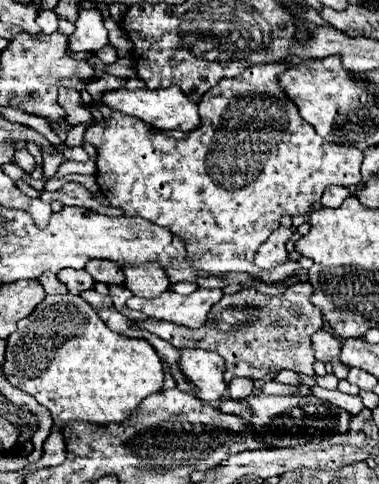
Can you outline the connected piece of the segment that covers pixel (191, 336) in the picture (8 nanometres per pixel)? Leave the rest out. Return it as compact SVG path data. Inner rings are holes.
M308 282L296 284L294 286L294 302L282 298L282 306L276 318L266 318L266 308L260 306L234 306L232 294L226 294L222 298L222 310L212 308L208 322L198 328L186 328L186 326L176 326L176 324L166 324L158 320L142 320L136 322L138 328L144 328L162 340L170 342L176 348L204 348L218 352L226 360L226 380L230 382L236 376L246 376L246 378L264 378L268 372L288 368L300 374L314 376L312 364L314 364L314 350L312 350L312 340L310 336L322 328L324 318L322 312L310 302L314 288Z

